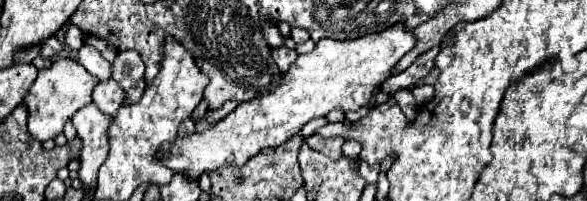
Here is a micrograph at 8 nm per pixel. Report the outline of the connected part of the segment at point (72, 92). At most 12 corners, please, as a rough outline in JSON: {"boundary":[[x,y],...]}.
{"boundary":[[73,59],[39,71],[23,97],[47,141],[91,103],[97,79]]}

